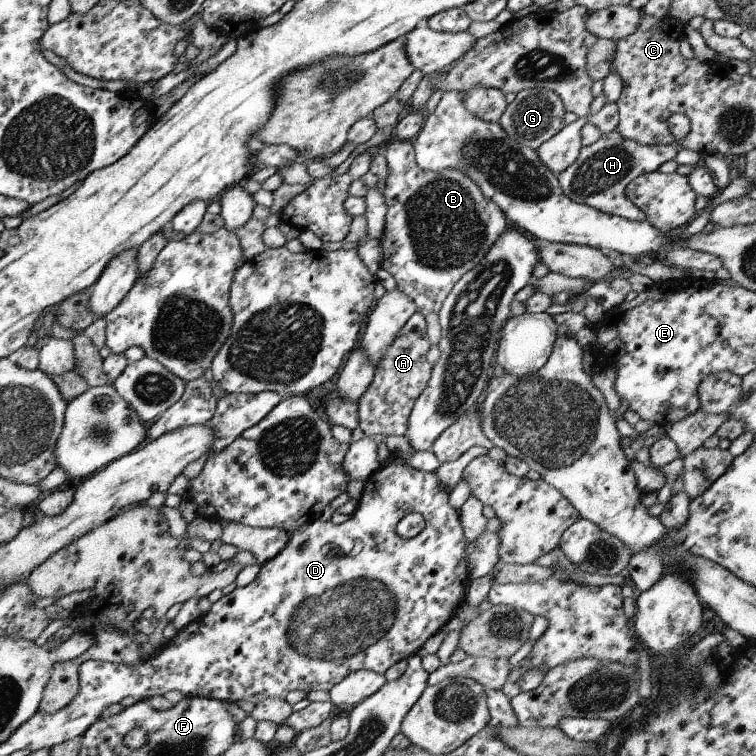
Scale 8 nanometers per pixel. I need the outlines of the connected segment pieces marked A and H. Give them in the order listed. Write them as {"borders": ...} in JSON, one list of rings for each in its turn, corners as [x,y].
{"borders":[[[[415,312],[395,333],[393,341],[384,350],[374,368],[373,378],[357,401],[358,426],[365,437],[387,435],[404,436],[406,422],[416,401],[425,388],[432,367],[425,359],[430,346],[426,335],[426,322]]],[[[613,130],[609,134],[600,135],[594,143],[582,146],[577,158],[556,176],[561,192],[569,200],[628,221],[641,222],[644,214],[624,195],[625,185],[640,174],[657,171],[658,166],[670,161],[677,150],[677,144],[641,145],[621,138],[621,135]]]]}

